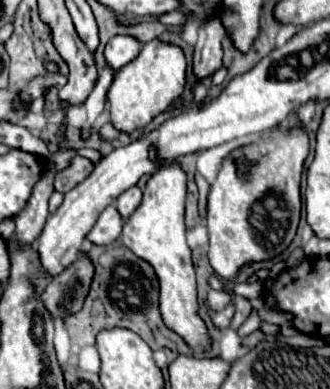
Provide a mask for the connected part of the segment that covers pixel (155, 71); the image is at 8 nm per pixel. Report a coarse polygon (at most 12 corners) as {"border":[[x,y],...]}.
{"border":[[142,45],[108,89],[122,133],[146,127],[176,103],[186,83],[184,53]]}

